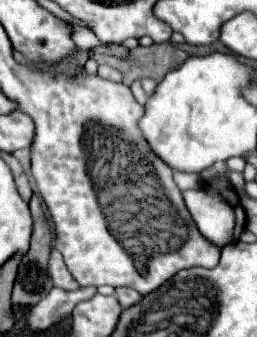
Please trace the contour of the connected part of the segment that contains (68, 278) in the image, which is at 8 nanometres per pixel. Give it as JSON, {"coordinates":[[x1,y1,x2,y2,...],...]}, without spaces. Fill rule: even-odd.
{"coordinates":[[52,249,48,273,50,273,50,277,52,277,52,281,54,281,56,287,60,287,60,289,78,289,76,279,70,275,70,271,68,271,62,255,56,249]]}

